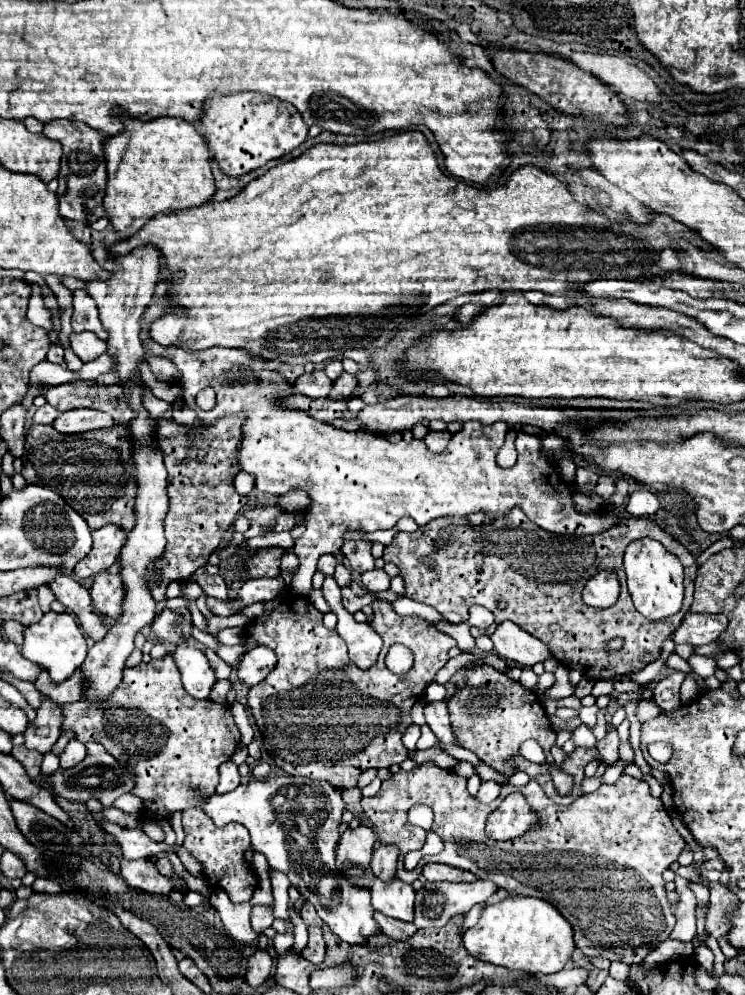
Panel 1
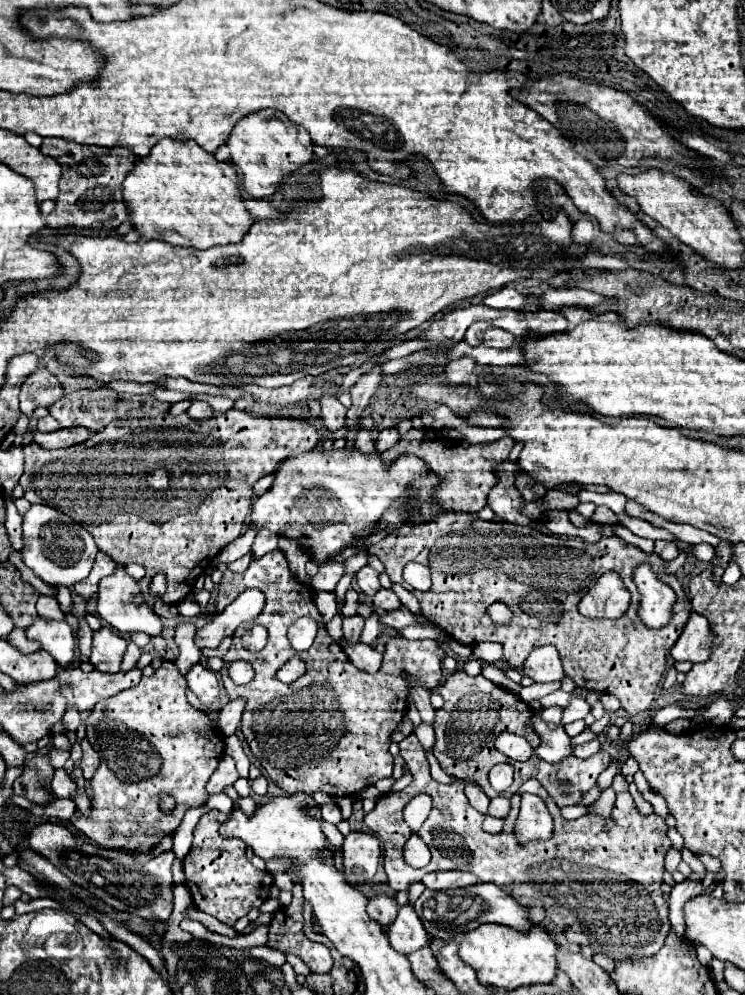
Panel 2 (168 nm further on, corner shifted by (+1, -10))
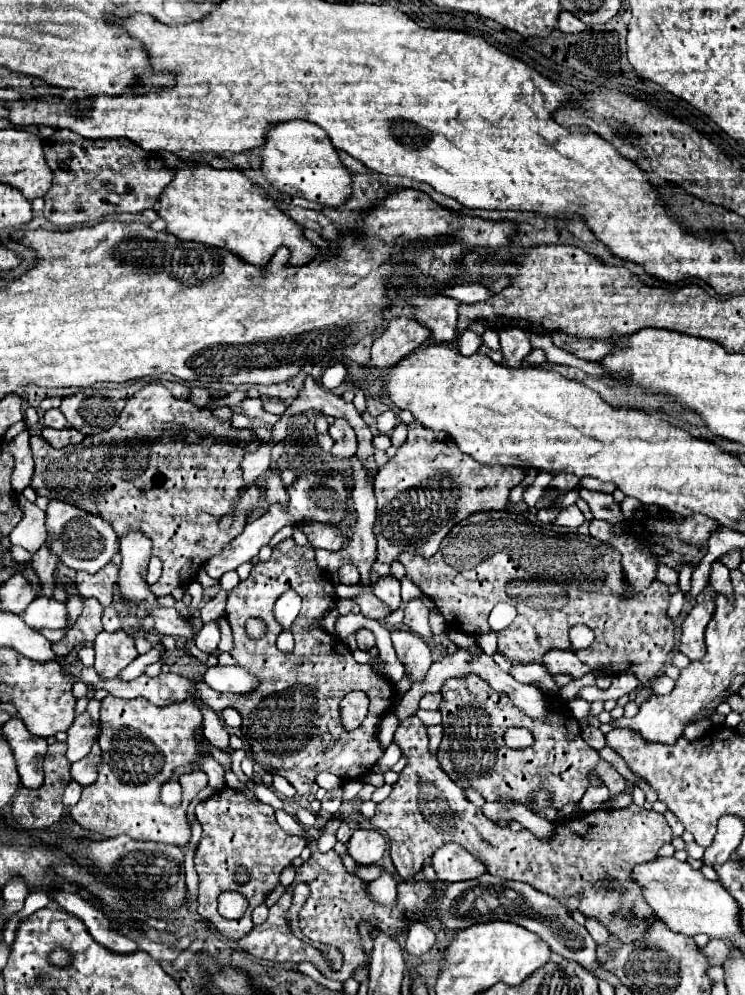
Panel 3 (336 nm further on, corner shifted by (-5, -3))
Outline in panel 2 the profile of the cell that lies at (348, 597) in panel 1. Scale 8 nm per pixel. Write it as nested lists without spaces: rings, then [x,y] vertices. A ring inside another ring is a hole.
[[[351,616],[351,618],[343,618],[343,632],[345,632],[345,642],[347,644],[357,644],[361,630],[363,630],[365,620],[361,616]]]

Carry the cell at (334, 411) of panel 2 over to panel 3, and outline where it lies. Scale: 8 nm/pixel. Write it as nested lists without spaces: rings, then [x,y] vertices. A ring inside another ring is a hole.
[[[335,417],[335,423],[329,425],[329,435],[335,441],[335,447],[331,449],[331,453],[339,459],[347,459],[357,451],[357,439],[355,439],[355,431],[349,425],[349,421],[345,417]]]

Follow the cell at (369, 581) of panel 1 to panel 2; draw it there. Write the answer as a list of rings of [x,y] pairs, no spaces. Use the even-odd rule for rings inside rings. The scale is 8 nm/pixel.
[[[379,590],[379,594],[375,594],[373,596],[373,604],[377,606],[377,608],[383,608],[383,610],[387,610],[387,612],[391,612],[391,610],[399,610],[403,604],[401,604],[401,600],[397,598],[397,594],[393,592],[393,590]]]

